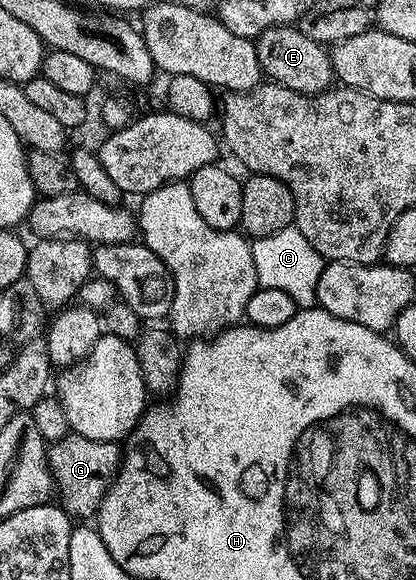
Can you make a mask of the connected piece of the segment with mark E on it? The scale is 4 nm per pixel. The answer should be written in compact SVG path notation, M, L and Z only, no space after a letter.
M296 25L270 27L261 37L255 38L254 44L263 76L269 82L286 87L290 91L305 93L307 97L327 93L333 88L334 74L329 50L310 39L310 35L303 33Z

